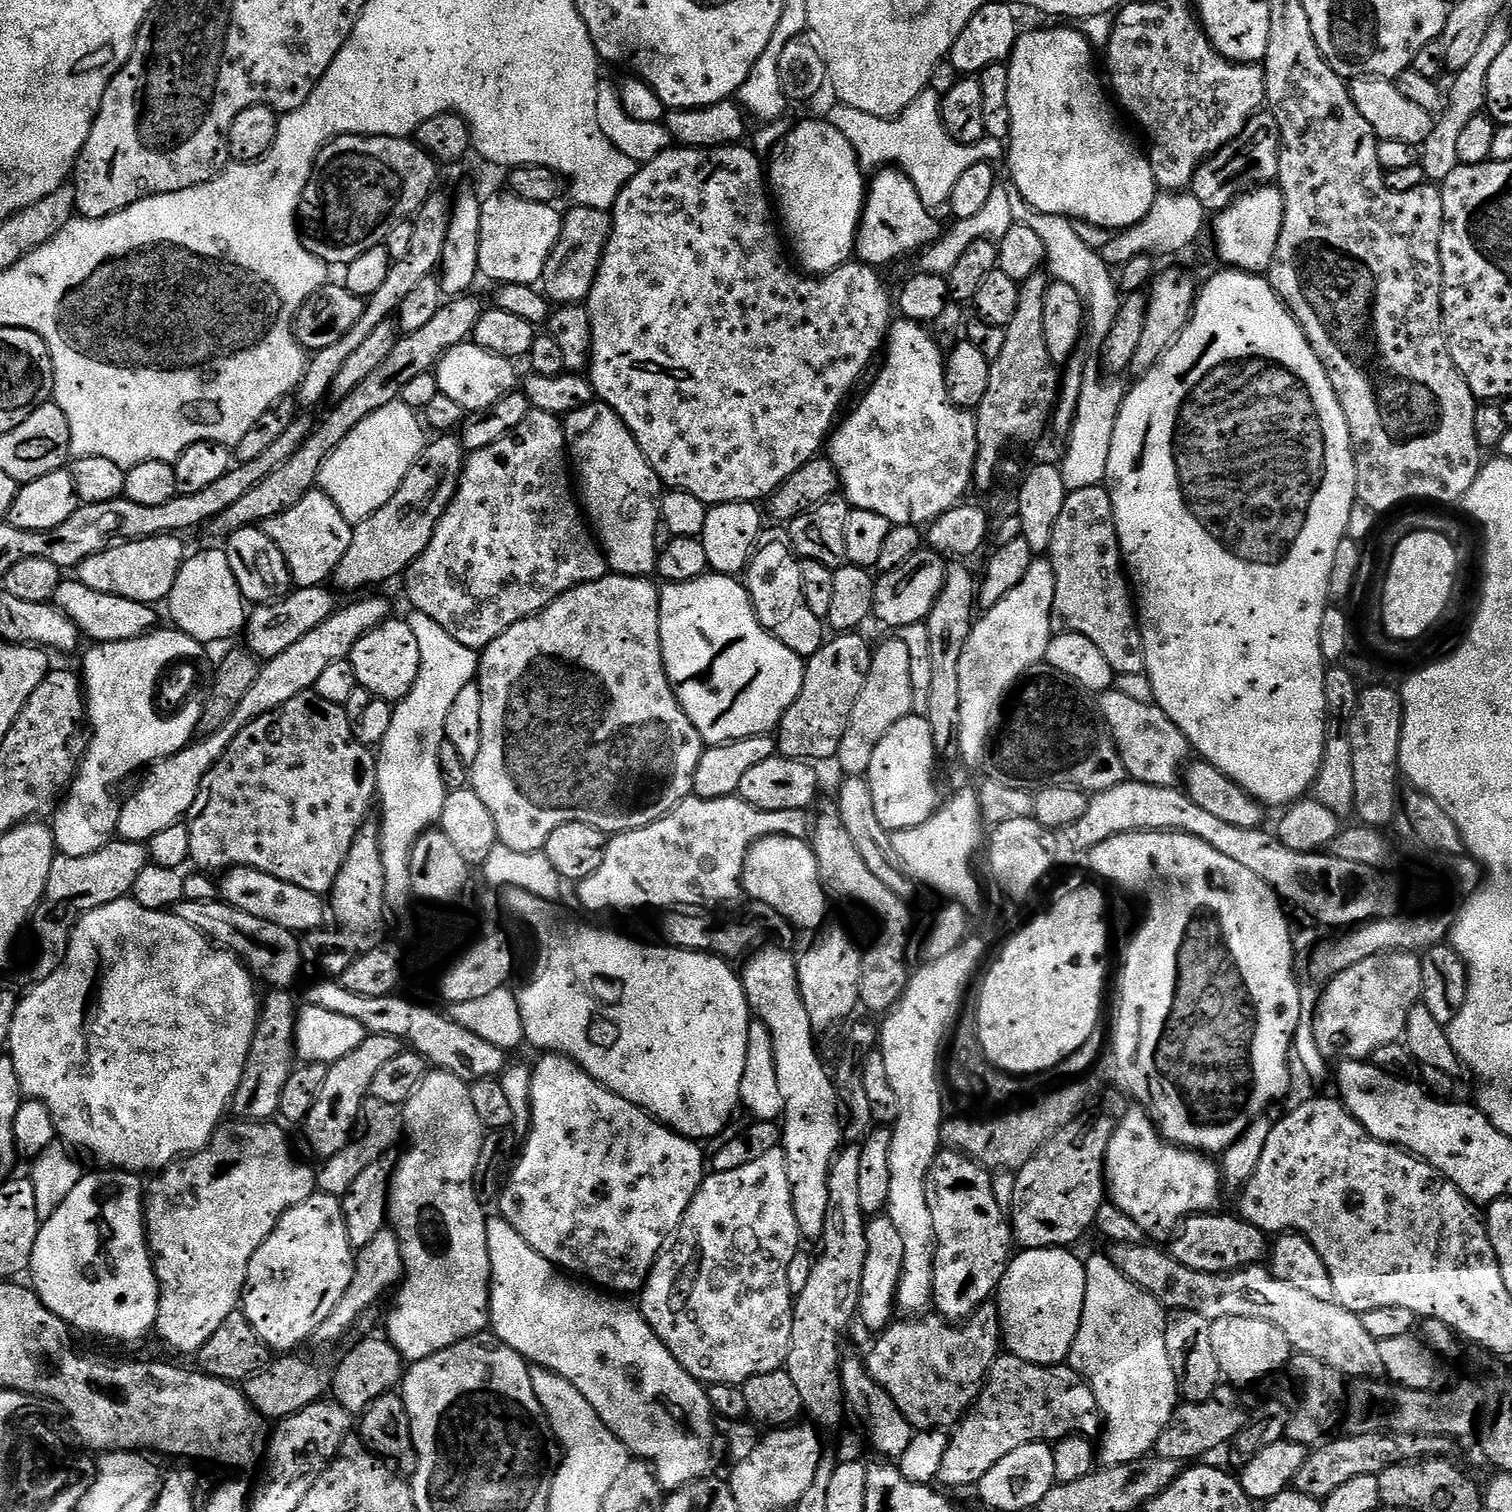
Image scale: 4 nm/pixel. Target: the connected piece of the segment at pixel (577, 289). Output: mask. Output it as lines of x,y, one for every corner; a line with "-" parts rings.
576,204
568,213
563,213
560,237
546,262
542,281
542,291
553,305
584,304
587,301
611,233
611,211

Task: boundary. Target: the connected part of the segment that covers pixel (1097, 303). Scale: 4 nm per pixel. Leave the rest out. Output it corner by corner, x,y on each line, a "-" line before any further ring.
1005,183
1002,188
1002,196
1008,199
1008,212
1013,221
1030,227
1036,231
1038,238
1046,245
1047,261
1046,268
1049,275
1058,281
1066,282
1072,286
1084,299
1086,309
1086,332
1092,335
1093,345
1103,344
1106,334
1110,334
1110,329
1114,326
1114,321
1118,318
1118,310
1121,309
1122,294
1119,290
1119,283
1115,275
1110,274
1101,256
1096,254
1091,246
1080,236
1075,229
1075,223
1067,216
1048,215
1045,212
1038,212
1031,208
1022,198
1022,190
1014,183

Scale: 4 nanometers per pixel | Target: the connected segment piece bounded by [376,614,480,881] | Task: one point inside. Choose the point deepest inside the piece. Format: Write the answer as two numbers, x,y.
411,793

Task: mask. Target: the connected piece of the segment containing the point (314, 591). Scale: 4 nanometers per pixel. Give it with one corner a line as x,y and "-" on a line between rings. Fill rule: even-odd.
328,586
315,588
296,588
282,600
272,604
262,604
251,609
246,620
246,647
253,656
261,661
273,660
282,650
290,650
298,638
306,638
310,630
322,626
326,618
330,618
338,607
338,601
332,597
333,589

